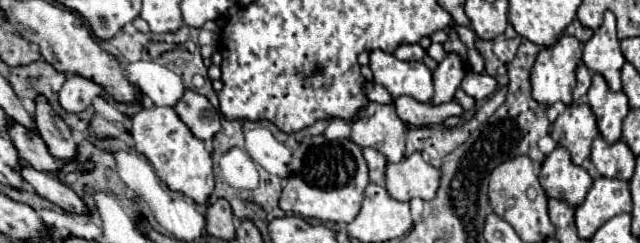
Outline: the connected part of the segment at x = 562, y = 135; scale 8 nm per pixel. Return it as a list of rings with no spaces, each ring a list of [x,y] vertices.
[[[569,105],[551,125],[551,137],[569,151],[575,165],[581,165],[589,157],[591,143],[597,135],[597,123],[589,105]]]

